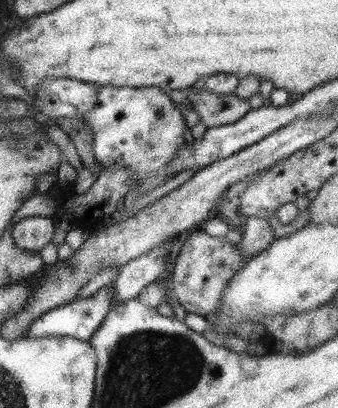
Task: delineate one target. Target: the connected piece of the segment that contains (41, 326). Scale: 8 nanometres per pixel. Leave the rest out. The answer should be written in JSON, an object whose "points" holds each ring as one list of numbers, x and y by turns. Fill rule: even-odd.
{"points":[[108,284,87,298,78,297,68,304,43,313,40,317,31,321,31,325,27,327,22,337,50,337,51,335,61,335,62,337,73,337,80,341,89,341,100,325,102,325,104,318,107,317,110,310,116,304,117,301,113,294,113,287,111,284]]}

